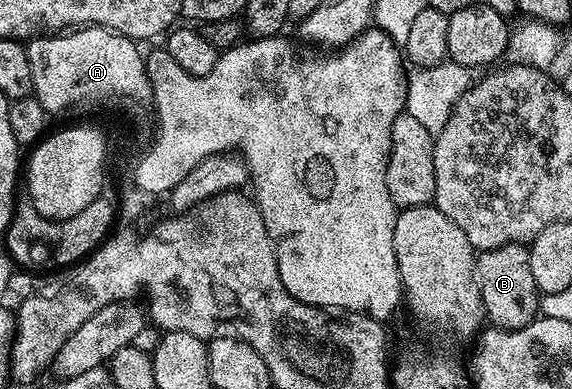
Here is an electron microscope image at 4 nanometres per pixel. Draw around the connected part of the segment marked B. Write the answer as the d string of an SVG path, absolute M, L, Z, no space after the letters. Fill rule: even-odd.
M514 242L513 244L505 244L501 248L482 251L475 260L475 279L479 282L486 321L494 329L520 330L540 317L539 299L541 295L537 288L537 280L533 280L533 271L529 264L529 249L524 243Z

